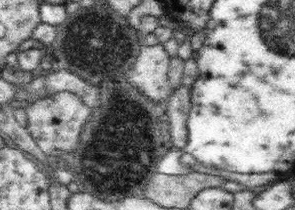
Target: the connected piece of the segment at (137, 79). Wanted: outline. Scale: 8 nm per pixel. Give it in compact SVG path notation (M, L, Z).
M162 44L141 47L135 65L129 70L128 82L146 97L161 102L169 97L169 55Z

